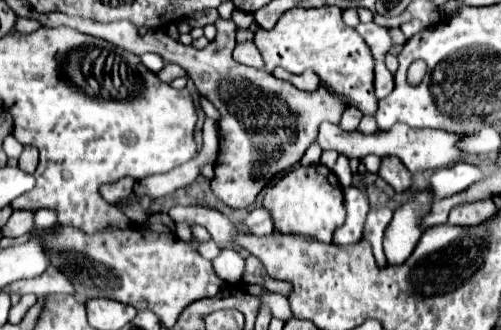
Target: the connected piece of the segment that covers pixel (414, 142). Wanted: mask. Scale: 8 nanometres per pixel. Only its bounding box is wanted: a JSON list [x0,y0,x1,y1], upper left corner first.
[319,122,459,172]

